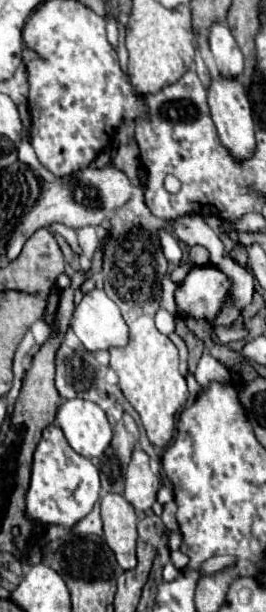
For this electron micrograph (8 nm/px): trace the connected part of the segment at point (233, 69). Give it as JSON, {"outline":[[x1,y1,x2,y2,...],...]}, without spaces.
{"outline":[[213,24,209,32,211,52,217,62,219,76,239,78,243,74,243,54,225,24]]}

